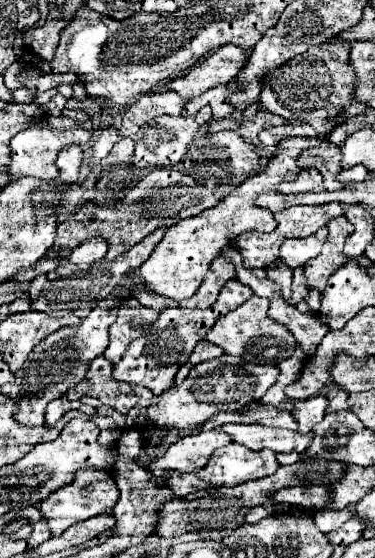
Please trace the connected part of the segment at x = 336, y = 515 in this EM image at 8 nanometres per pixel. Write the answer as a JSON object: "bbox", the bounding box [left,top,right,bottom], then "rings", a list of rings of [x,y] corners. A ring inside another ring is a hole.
{"bbox":[315,504,356,533],"rings":[[[354,504],[347,506],[347,509],[341,509],[341,511],[333,511],[333,509],[323,509],[321,513],[315,513],[315,525],[319,527],[319,531],[323,533],[329,533],[329,531],[335,531],[339,529],[345,521],[348,521],[356,515],[356,509]]]}

